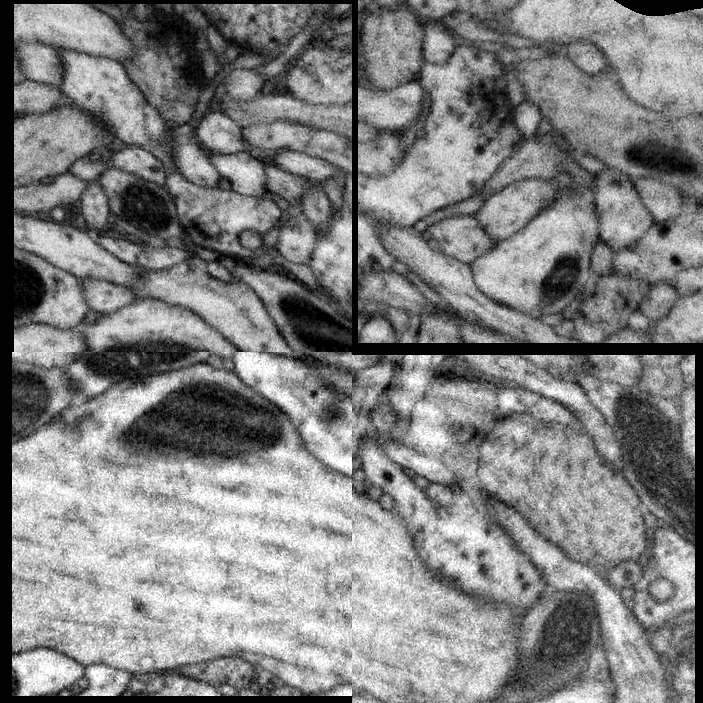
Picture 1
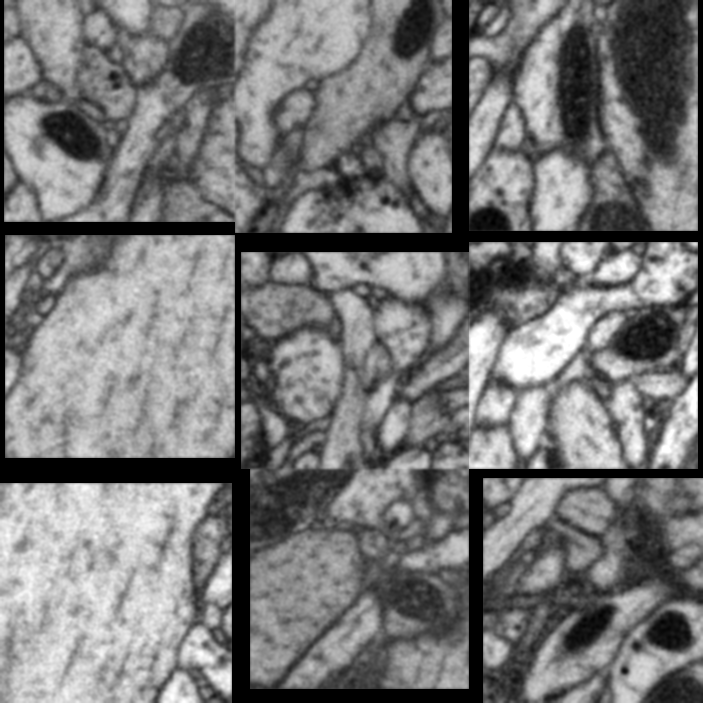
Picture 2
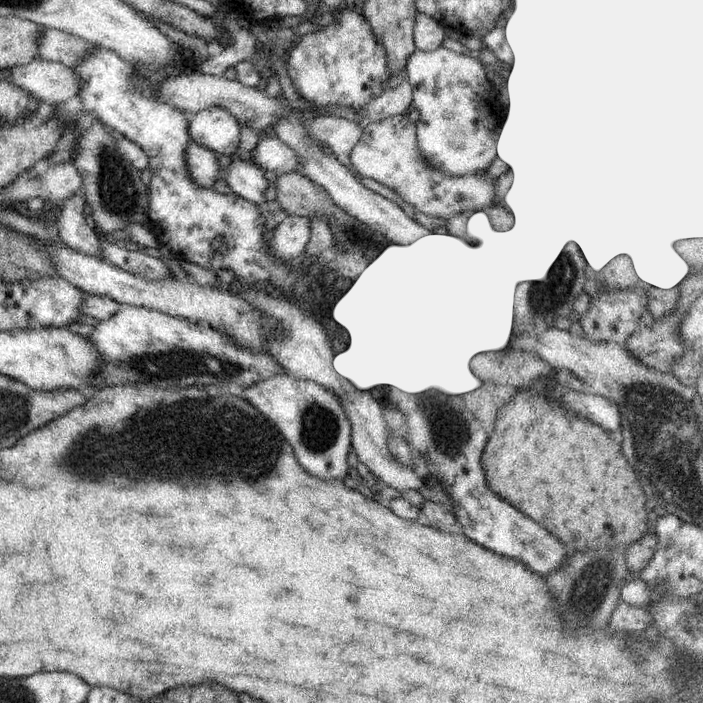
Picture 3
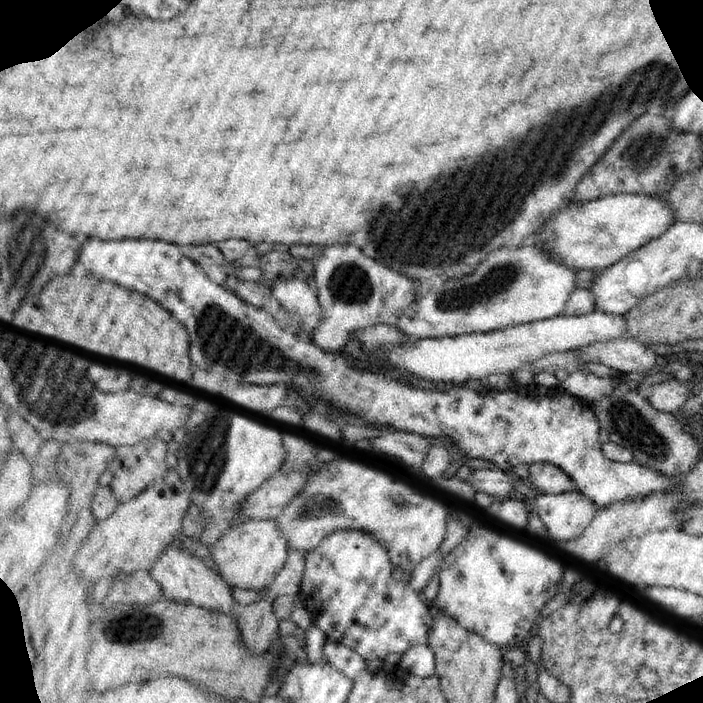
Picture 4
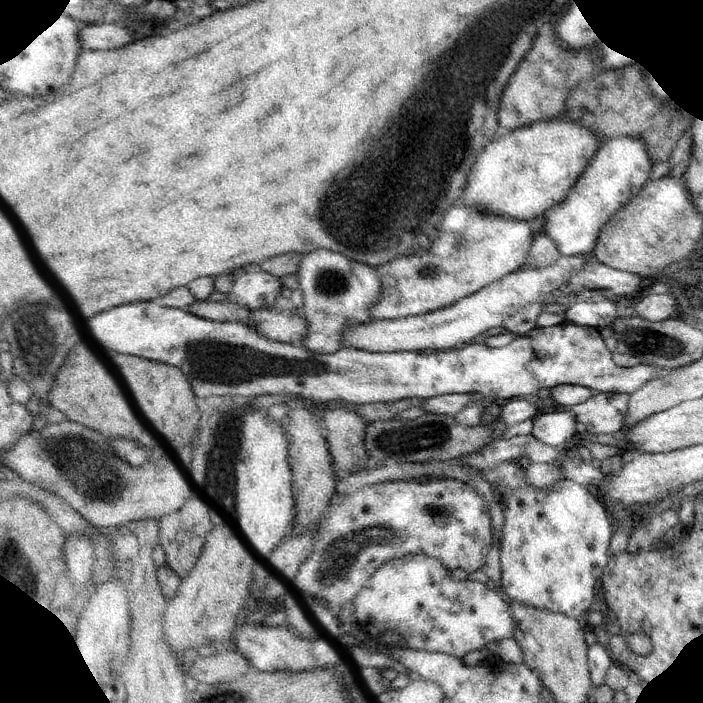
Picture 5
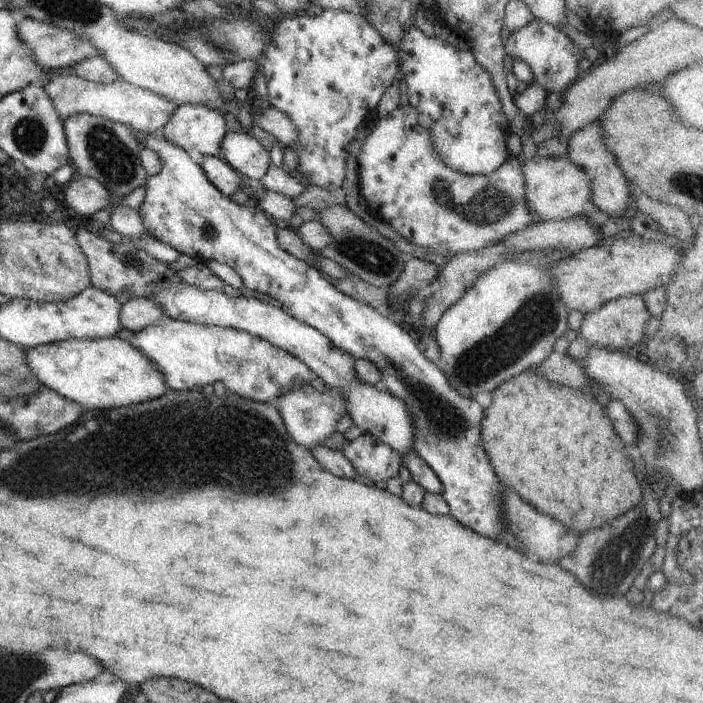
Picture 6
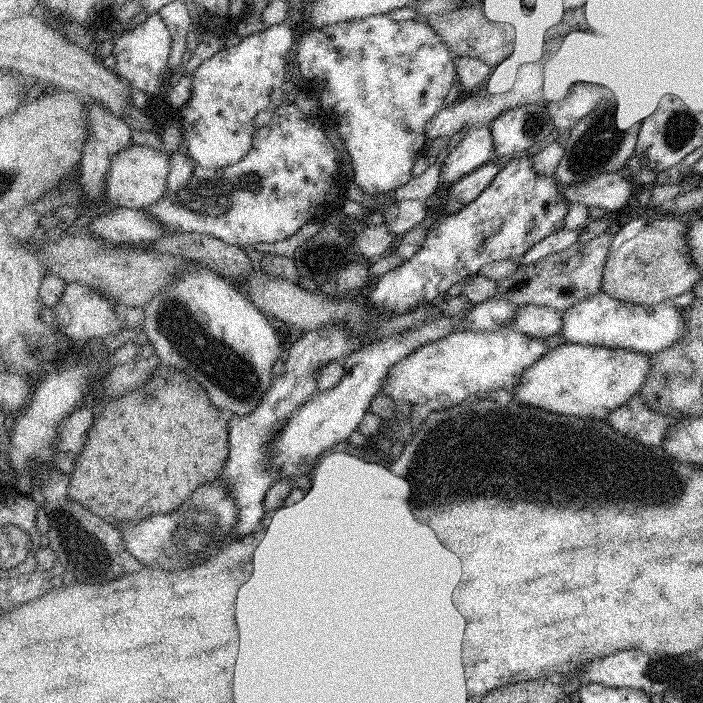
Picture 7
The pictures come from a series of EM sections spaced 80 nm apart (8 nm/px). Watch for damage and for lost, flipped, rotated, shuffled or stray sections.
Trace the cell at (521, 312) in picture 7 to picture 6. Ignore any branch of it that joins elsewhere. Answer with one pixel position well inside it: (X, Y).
(135, 315)

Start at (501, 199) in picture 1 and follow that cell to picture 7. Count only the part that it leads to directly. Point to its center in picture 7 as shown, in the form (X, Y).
(137, 176)

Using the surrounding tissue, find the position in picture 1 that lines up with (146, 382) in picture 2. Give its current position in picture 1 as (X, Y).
(344, 596)

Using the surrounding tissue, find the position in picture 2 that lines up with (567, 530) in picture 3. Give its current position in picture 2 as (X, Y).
(328, 607)

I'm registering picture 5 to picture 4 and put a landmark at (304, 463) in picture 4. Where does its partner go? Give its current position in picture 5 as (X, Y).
(326, 503)

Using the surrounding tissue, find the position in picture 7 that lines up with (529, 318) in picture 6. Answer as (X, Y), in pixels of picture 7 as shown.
(178, 315)

